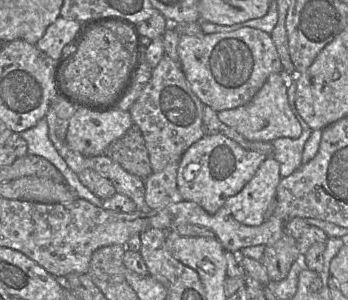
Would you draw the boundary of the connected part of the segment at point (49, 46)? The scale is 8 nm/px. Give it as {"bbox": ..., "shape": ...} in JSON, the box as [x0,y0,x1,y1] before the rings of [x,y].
{"bbox":[35,16,83,61],"shape":[[[59,16],[47,27],[35,45],[53,60],[58,61],[63,56],[67,44],[78,36],[83,24]]]}

